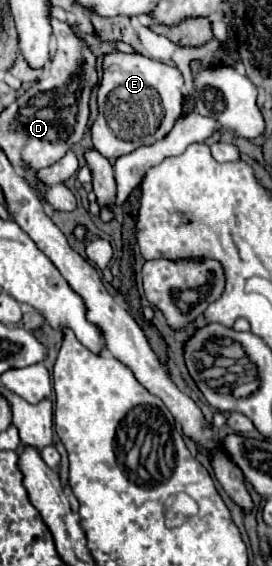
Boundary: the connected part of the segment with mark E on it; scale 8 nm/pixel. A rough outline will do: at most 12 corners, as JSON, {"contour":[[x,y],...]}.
{"contour":[[104,56],[94,148],[118,158],[182,116],[182,74]]}

